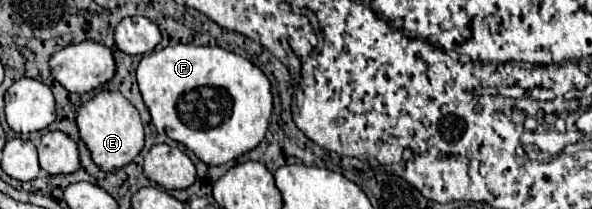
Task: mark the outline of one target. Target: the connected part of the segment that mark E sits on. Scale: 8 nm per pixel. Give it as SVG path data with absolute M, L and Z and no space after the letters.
M103 90L93 100L83 102L77 110L77 126L81 140L91 150L93 162L105 172L129 164L143 148L143 122L139 112L119 92Z

